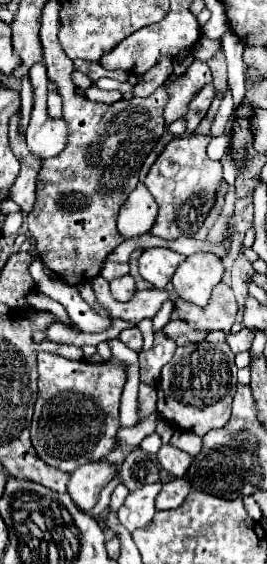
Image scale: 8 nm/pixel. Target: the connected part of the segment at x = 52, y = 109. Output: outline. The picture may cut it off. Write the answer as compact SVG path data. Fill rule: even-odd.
M53 89L49 91L47 107L49 107L49 115L51 115L51 117L61 117L61 97L59 97Z

